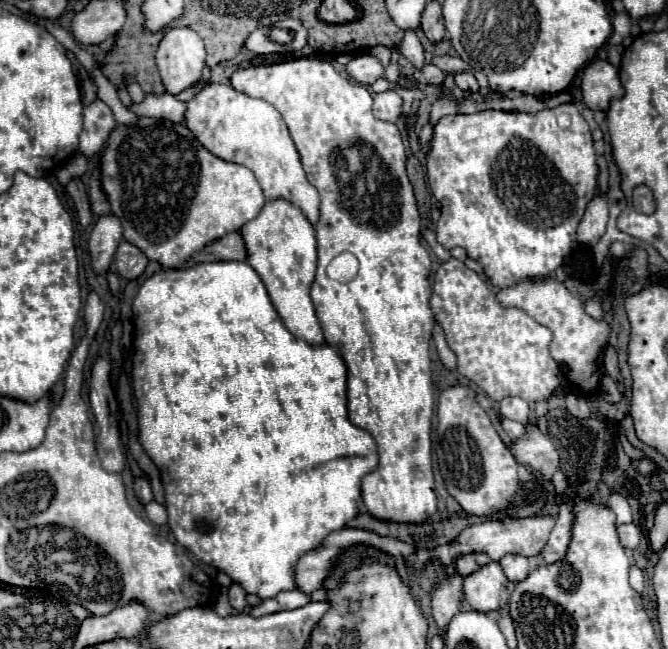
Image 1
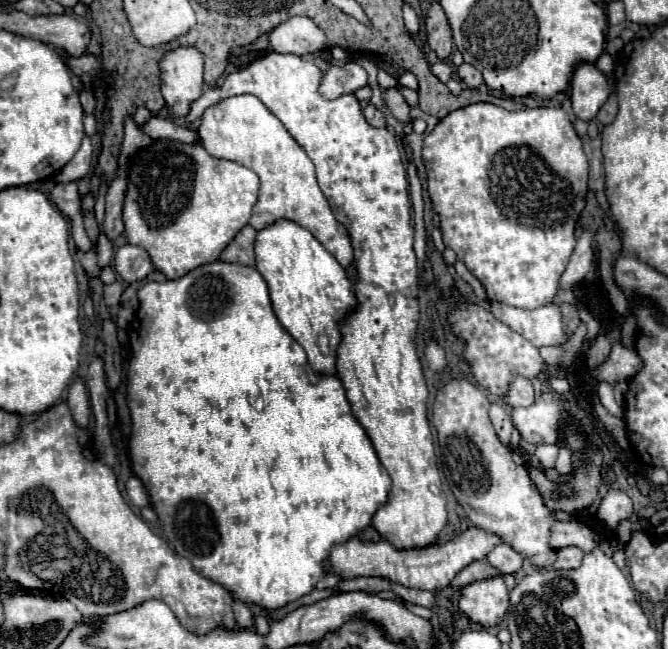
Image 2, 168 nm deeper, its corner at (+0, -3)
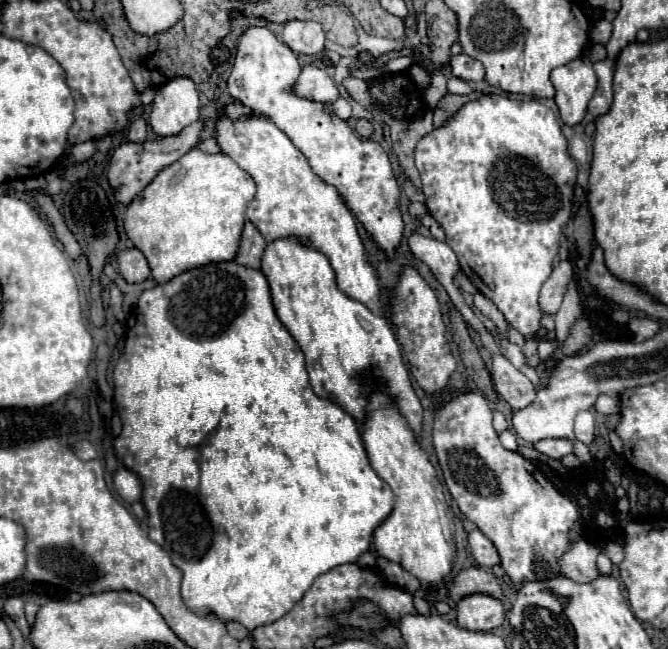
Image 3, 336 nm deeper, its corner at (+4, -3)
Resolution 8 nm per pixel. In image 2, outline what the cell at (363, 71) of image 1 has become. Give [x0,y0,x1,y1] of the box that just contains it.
[319,61,367,99]

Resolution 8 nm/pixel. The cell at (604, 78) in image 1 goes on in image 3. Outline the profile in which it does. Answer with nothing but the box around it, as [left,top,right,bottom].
[551,57,597,125]

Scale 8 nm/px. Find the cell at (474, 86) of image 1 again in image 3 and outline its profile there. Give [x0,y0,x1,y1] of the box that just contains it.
[449,53,485,81]

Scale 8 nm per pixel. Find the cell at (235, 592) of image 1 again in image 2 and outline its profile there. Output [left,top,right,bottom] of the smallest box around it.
[233,601,253,629]

